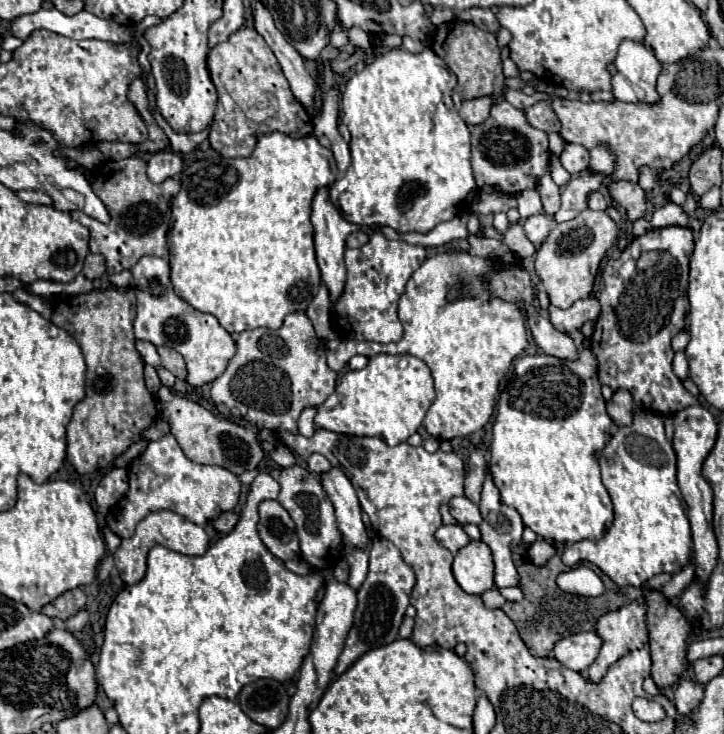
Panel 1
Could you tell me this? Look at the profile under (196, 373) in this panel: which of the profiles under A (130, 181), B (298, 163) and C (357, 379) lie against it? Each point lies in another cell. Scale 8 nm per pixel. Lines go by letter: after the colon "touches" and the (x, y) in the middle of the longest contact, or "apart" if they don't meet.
A: touches (148, 255)
B: touches (193, 305)
C: apart

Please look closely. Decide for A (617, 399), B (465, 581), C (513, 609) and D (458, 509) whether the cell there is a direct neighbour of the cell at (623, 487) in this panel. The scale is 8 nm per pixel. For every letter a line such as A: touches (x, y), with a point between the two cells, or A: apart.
A: touches (630, 421)
B: apart
C: touches (611, 578)
D: apart

